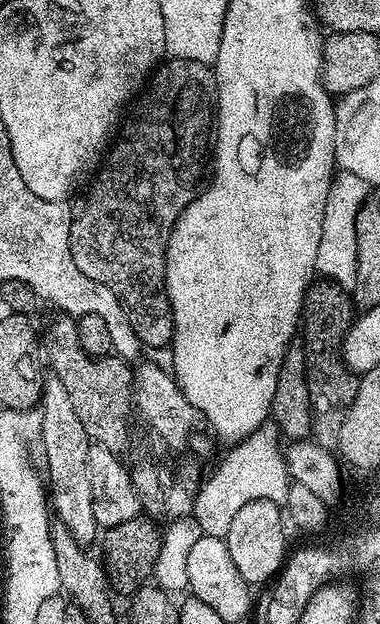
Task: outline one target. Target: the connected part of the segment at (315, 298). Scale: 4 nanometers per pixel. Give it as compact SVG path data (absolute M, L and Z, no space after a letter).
M329 281L311 282L302 303L300 339L306 353L306 376L310 382L310 404L314 414L312 439L329 449L337 448L344 417L348 417L348 409L358 388L359 376L343 363L341 356L342 343L355 318L356 308L343 288Z

